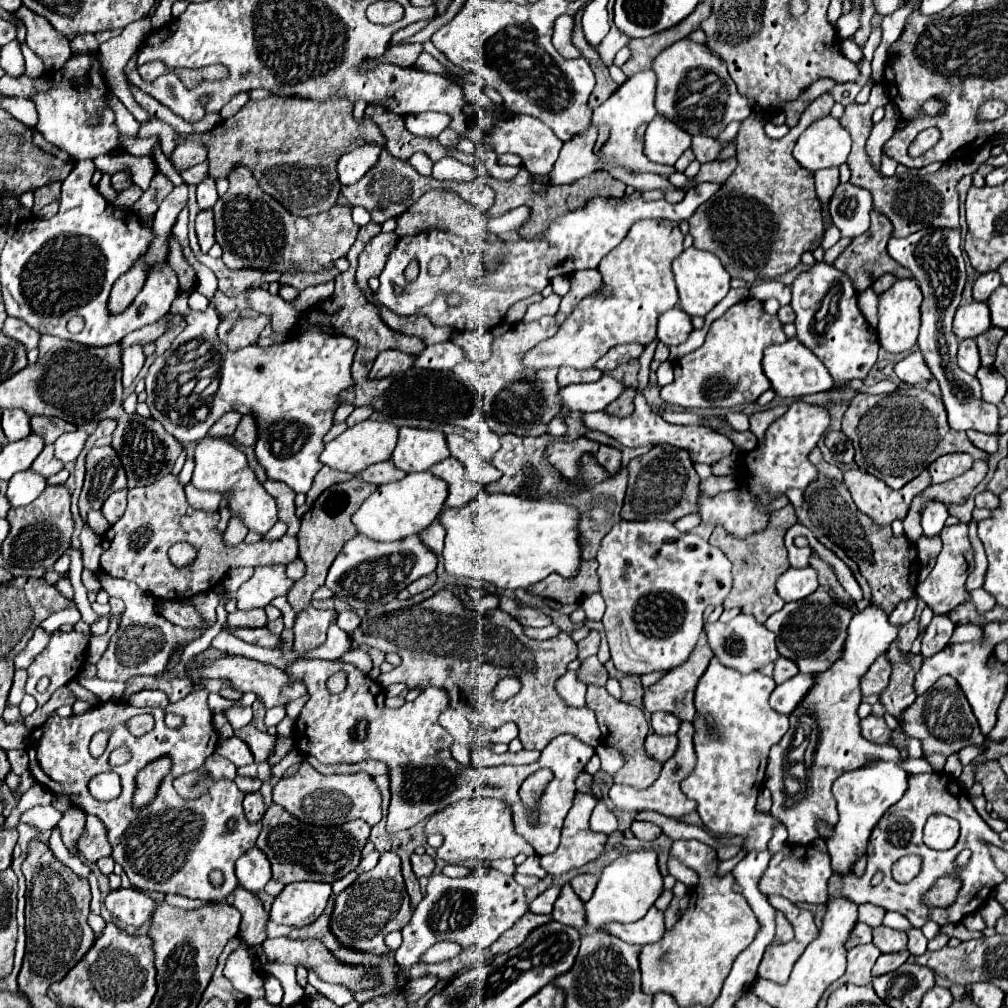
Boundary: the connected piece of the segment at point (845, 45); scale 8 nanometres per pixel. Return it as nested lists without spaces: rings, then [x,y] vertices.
[[[845,39],[845,41],[841,41],[841,53],[847,57],[847,59],[851,59],[851,61],[855,61],[855,63],[859,63],[862,60],[862,49],[853,43],[853,41],[849,41],[849,39]]]

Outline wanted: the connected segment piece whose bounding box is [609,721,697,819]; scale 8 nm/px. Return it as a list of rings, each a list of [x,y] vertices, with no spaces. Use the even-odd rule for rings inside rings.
[[[687,721],[681,723],[681,727],[679,727],[679,731],[677,731],[677,739],[679,739],[679,745],[677,745],[675,755],[663,763],[663,769],[661,769],[657,781],[655,781],[651,787],[639,791],[639,789],[627,787],[627,785],[613,785],[613,787],[609,789],[609,799],[613,801],[613,805],[615,805],[617,809],[621,809],[621,811],[631,811],[631,813],[657,811],[657,813],[663,813],[663,815],[667,815],[667,817],[677,817],[677,819],[679,819],[679,817],[685,817],[685,815],[689,815],[689,813],[693,813],[693,811],[697,811],[697,803],[691,801],[691,799],[687,799],[687,797],[681,793],[681,789],[679,789],[679,783],[693,773],[695,763],[697,763],[697,755],[695,755],[695,749],[693,749],[693,725],[687,723]]]

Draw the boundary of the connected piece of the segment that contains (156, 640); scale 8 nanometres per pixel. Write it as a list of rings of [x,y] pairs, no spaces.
[[[103,575],[103,589],[107,593],[111,593],[113,597],[121,597],[125,601],[125,605],[127,605],[127,609],[125,609],[125,613],[121,617],[119,629],[111,637],[107,651],[103,653],[103,657],[97,663],[97,677],[105,679],[105,681],[127,681],[127,679],[137,677],[137,675],[157,675],[157,673],[163,673],[167,663],[171,661],[171,657],[175,655],[177,649],[183,649],[193,639],[201,637],[205,633],[205,629],[215,625],[217,595],[213,595],[211,591],[199,593],[199,595],[189,599],[191,607],[195,607],[197,613],[203,619],[201,627],[183,629],[179,625],[169,623],[165,617],[157,615],[155,609],[153,609],[153,595],[141,591],[131,581],[113,579],[109,575]]]

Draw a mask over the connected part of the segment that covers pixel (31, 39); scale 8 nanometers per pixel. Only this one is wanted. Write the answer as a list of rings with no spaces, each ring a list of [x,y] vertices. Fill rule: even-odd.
[[[25,7],[15,11],[15,15],[25,23],[27,45],[29,47],[35,45],[35,55],[39,55],[43,59],[45,71],[53,73],[53,71],[61,69],[61,65],[65,65],[65,61],[69,59],[67,37],[61,37],[61,33],[57,33],[49,25],[49,21],[45,21],[45,17],[41,17]]]

